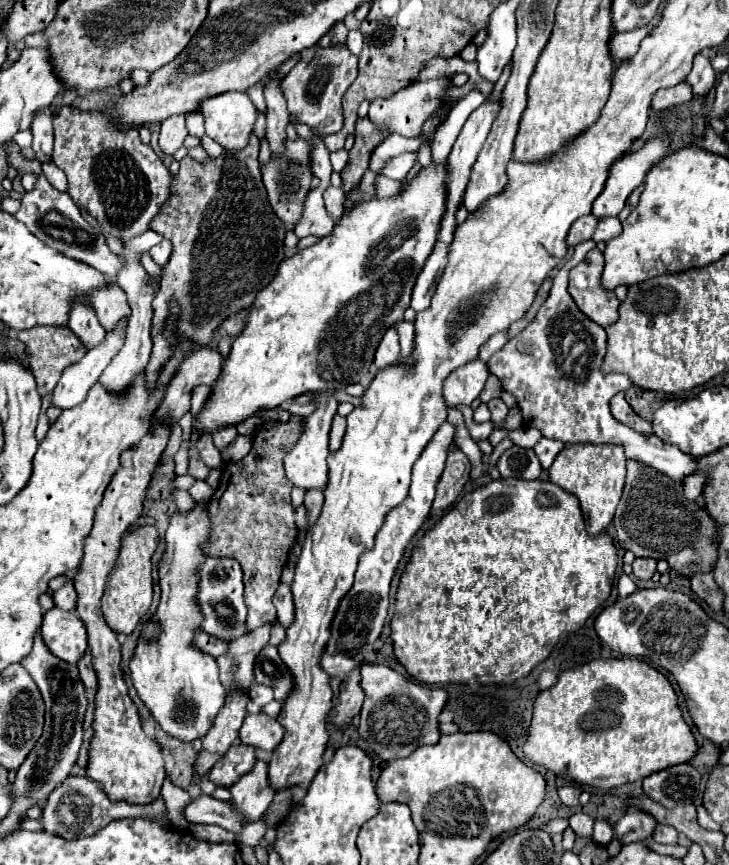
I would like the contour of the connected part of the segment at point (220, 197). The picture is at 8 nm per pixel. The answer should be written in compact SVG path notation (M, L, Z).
M252 133L248 139L248 145L244 149L238 149L234 153L224 151L220 157L212 159L208 157L204 163L198 163L190 155L186 155L180 161L180 173L174 177L174 191L176 197L164 205L164 217L156 217L152 221L152 229L162 233L166 239L174 243L174 251L170 255L170 261L164 265L162 283L160 289L152 301L154 307L154 319L152 319L152 355L150 363L146 367L148 383L150 387L156 381L156 371L168 361L172 355L172 345L162 337L164 321L168 317L168 303L170 299L176 299L182 307L182 323L178 325L178 331L190 339L194 339L200 345L206 345L214 339L214 329L230 315L238 313L240 309L246 309L254 303L256 295L272 281L276 275L278 265L284 259L284 223L272 213L272 207L268 205L266 189L262 183L260 163L258 163L258 151L260 151L260 139Z

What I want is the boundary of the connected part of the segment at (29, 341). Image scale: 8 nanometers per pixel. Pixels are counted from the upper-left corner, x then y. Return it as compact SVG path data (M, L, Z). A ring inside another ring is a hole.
M44 325L44 327L32 327L28 331L24 331L24 343L30 351L30 363L32 363L32 375L36 377L36 383L40 383L40 395L48 395L62 371L74 363L78 363L84 355L86 355L86 347L84 343L72 333L72 329L68 329L68 325L60 327L60 325Z

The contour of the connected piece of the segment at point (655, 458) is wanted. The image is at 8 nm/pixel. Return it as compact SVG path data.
M592 239L576 245L572 259L568 259L564 263L564 267L556 273L554 285L550 289L550 297L540 307L536 319L522 333L518 333L518 337L510 339L502 351L498 351L490 357L488 369L502 381L504 391L512 393L518 399L518 407L524 413L524 425L540 429L544 437L558 439L564 443L594 443L594 445L596 443L614 443L614 445L622 445L628 459L640 461L640 463L644 463L644 465L648 465L648 467L652 467L652 469L656 469L656 471L660 471L672 479L682 479L696 469L694 457L680 453L680 449L676 449L676 445L668 445L668 443L660 441L660 437L656 437L654 433L650 433L650 435L636 433L634 429L618 423L610 413L610 399L616 393L626 391L632 383L626 375L602 375L600 373L600 365L602 365L602 359L606 353L606 331L600 325L596 325L592 319L588 319L576 307L576 303L572 301L572 297L568 293L568 271L574 265L578 265L578 261L582 261L586 257L586 253L594 247L596 247L596 243Z

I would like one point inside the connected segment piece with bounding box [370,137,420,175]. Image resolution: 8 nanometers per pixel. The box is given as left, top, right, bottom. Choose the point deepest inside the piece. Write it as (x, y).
(390, 146)

